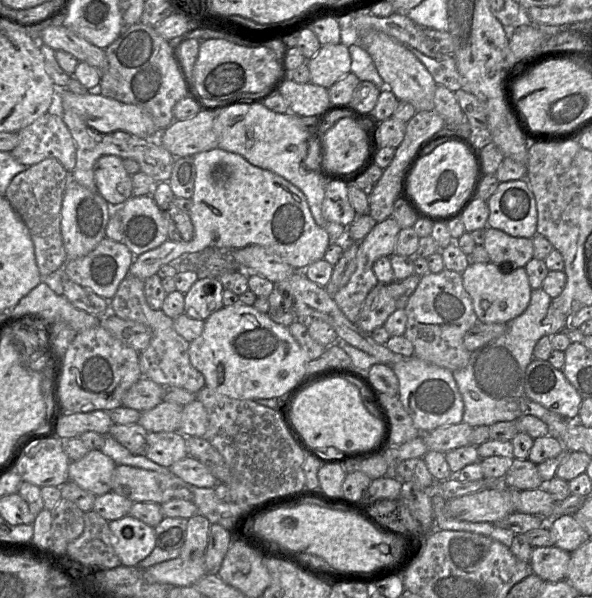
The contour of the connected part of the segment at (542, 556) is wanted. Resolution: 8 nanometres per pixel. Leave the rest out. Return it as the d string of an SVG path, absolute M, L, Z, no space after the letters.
M553 545L533 548L530 565L544 582L558 582L566 580L569 561L570 553Z

